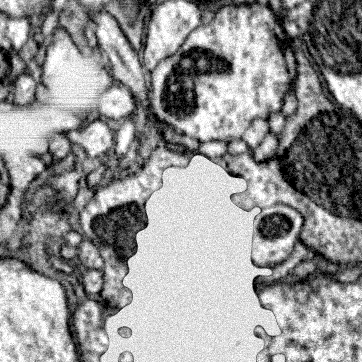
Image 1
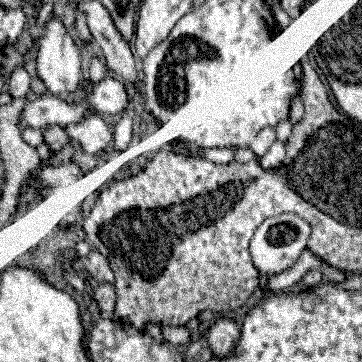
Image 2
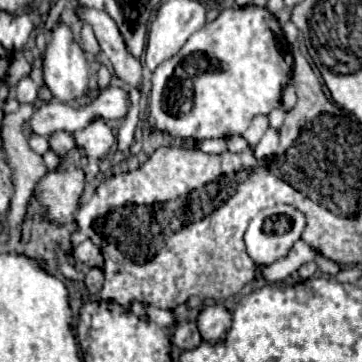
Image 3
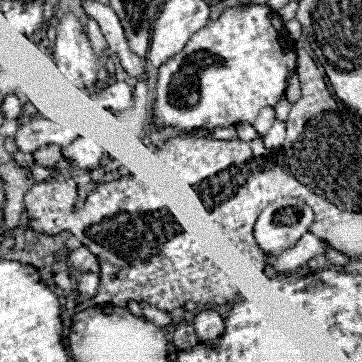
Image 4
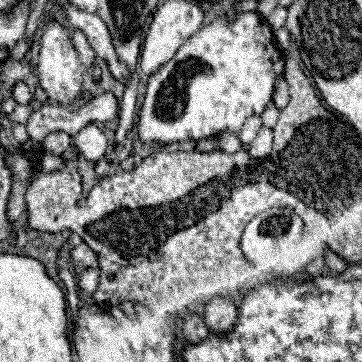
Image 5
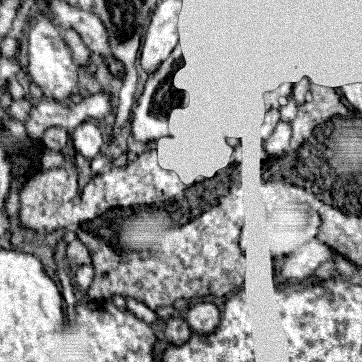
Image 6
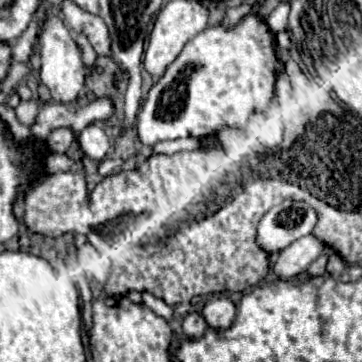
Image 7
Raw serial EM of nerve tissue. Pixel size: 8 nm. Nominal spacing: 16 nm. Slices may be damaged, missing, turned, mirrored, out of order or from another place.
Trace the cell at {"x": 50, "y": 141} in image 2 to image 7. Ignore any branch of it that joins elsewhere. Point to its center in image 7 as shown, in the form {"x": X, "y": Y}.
{"x": 58, "y": 140}

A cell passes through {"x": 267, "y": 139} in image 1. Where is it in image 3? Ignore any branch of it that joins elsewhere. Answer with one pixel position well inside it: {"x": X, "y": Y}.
{"x": 268, "y": 146}

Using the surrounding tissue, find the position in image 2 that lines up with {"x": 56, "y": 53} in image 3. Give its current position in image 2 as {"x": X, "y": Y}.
{"x": 50, "y": 45}

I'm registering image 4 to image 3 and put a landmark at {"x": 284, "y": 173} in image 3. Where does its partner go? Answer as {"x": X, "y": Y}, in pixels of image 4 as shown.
{"x": 291, "y": 166}

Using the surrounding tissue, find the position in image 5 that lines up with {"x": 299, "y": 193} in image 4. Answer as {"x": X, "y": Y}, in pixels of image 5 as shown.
{"x": 286, "y": 202}

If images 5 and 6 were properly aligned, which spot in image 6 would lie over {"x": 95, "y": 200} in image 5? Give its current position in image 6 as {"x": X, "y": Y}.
{"x": 89, "y": 197}

